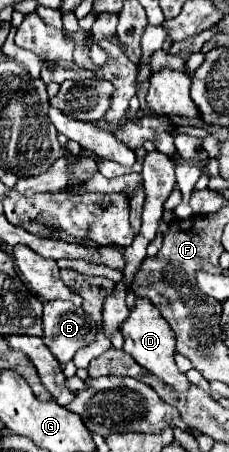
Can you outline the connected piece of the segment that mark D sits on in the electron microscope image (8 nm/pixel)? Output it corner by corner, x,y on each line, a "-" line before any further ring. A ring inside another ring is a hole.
136,299
134,309
130,311
130,317
122,323
122,335
124,335
124,351
146,371
156,375
160,381
164,381
170,389
184,393
190,389
190,381
184,373
178,371
174,363
174,333
166,321
162,321
162,315
148,299

